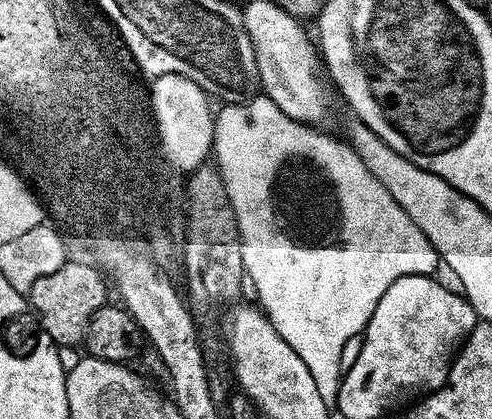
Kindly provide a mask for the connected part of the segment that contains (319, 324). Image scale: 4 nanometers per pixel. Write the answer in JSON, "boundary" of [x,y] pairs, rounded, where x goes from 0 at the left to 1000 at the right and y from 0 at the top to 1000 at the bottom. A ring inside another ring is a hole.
{"boundary":[[[537,229],[447,258],[451,263],[437,272],[431,365],[441,368],[437,394],[457,434],[484,554],[496,570],[496,661],[514,671],[530,718],[522,718],[528,737],[559,792],[624,869],[657,955],[675,962],[697,900],[697,821],[740,790],[770,716],[778,716],[778,697],[787,697],[803,668],[837,654],[884,656],[900,687],[933,704],[941,704],[941,675],[907,625],[892,623],[884,592],[868,563],[860,563],[843,525],[835,525],[835,516],[803,487],[787,449],[746,411],[715,348],[699,337],[683,339],[661,320],[642,320],[634,298],[598,291],[583,267]]]}

